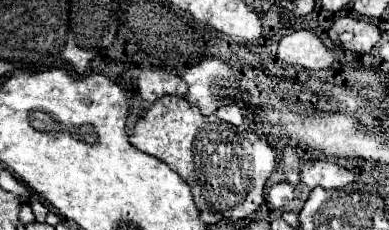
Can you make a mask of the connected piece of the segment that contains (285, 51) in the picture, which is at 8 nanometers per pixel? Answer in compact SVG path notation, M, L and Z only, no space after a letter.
M295 31L279 41L279 59L285 65L299 65L305 69L327 69L335 57L325 43L311 31Z

